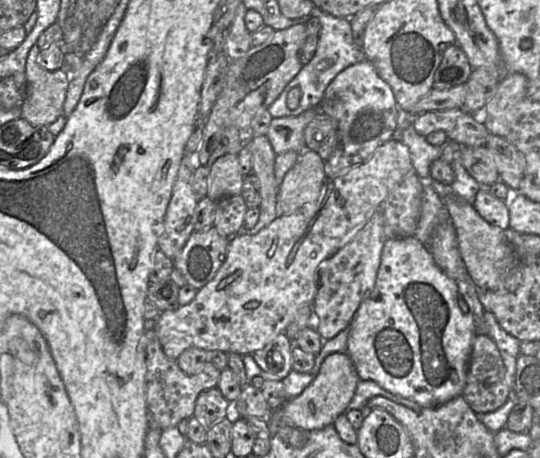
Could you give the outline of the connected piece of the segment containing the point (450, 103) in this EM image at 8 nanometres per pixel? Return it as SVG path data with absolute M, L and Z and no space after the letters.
M461 84L446 90L432 88L428 94L422 97L408 113L410 116L417 116L429 111L443 111L450 109L463 108L467 84Z

